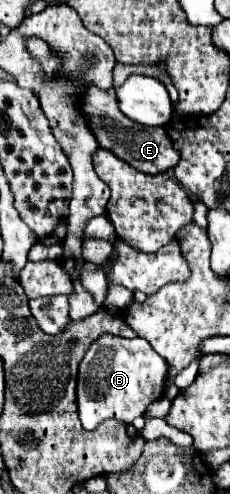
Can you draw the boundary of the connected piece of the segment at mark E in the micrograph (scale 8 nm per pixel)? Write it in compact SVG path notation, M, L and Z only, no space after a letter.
M88 87L86 97L82 101L82 111L90 123L90 129L94 131L94 135L98 139L98 145L112 151L126 163L134 165L134 169L148 173L148 175L158 175L158 173L164 173L178 165L180 153L176 151L174 143L166 135L164 127L142 127L142 125L126 119L122 115L122 111L118 111L118 101L114 99L112 93L98 91L98 87Z

